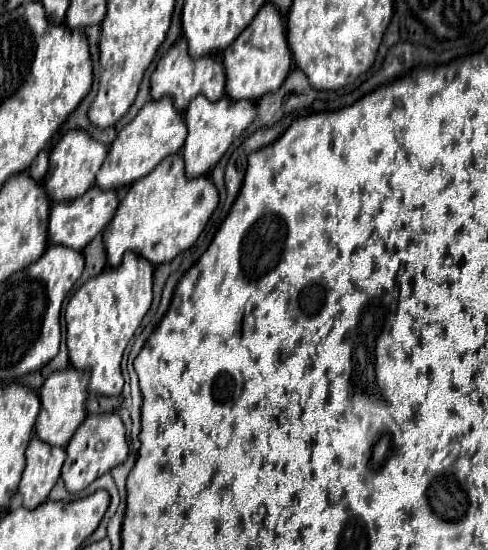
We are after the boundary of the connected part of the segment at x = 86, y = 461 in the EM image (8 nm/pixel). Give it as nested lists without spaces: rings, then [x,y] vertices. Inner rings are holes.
[[[113,412],[99,414],[99,416],[87,416],[85,422],[81,424],[81,428],[77,428],[73,438],[69,440],[65,452],[67,452],[67,458],[63,462],[61,478],[63,478],[65,488],[69,492],[81,492],[95,478],[103,476],[111,468],[125,462],[125,458],[129,454],[129,444],[127,444],[127,438],[125,438],[125,426],[123,426],[121,418]]]

